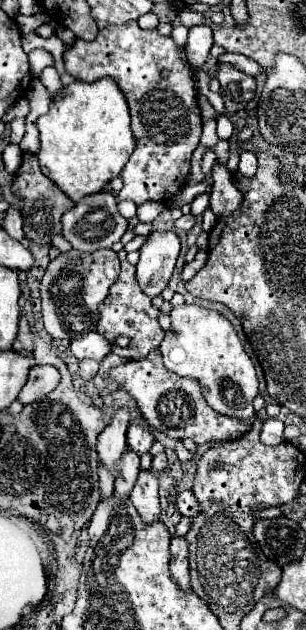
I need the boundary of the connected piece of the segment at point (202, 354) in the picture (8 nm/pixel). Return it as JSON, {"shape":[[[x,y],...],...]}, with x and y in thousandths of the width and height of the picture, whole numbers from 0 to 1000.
{"shape":[[[634,483],[562,489],[556,505],[569,530],[549,527],[536,543],[523,546],[536,581],[582,597],[634,600],[654,610],[673,638],[706,654],[778,667],[817,667],[837,657],[824,635],[843,629],[843,600],[830,578],[797,559],[758,514],[725,498]]]}

